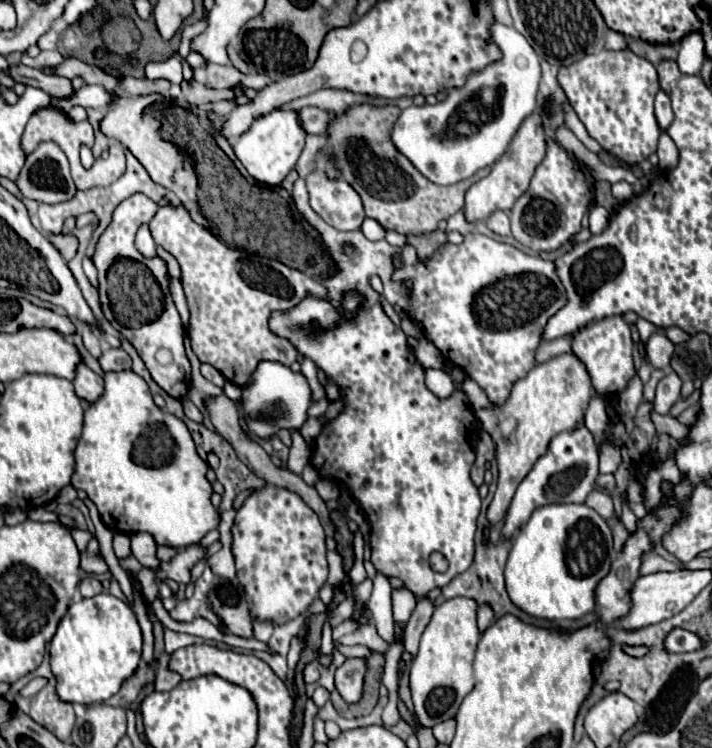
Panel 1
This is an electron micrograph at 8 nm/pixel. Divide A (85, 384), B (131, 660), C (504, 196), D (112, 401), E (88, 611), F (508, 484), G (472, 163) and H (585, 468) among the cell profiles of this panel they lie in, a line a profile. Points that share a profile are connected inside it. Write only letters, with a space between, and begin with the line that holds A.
A
B E
C
D
F
G
H

